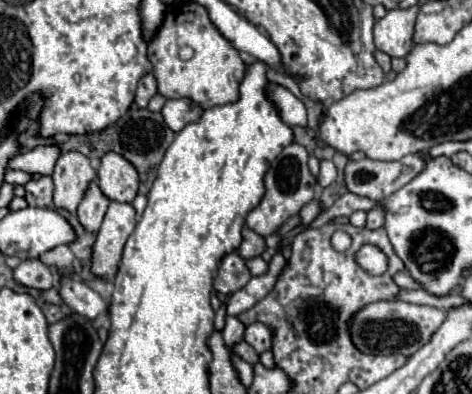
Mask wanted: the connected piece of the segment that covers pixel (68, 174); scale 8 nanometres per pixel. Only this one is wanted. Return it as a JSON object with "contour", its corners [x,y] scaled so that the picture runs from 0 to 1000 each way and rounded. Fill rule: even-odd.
{"contour":[[[136,388],[119,409],[110,439],[114,454],[114,520],[119,530],[140,530],[161,541],[186,470],[199,459],[203,434],[191,419],[191,404],[174,388]]]}

